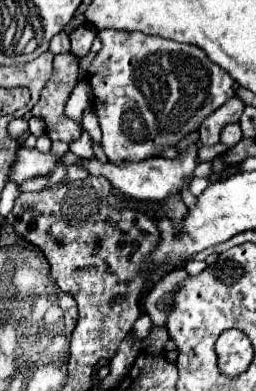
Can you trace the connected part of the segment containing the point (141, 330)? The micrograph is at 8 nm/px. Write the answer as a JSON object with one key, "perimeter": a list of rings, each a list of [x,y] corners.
{"perimeter":[[[141,313],[139,319],[137,319],[135,325],[133,325],[133,333],[135,333],[135,337],[137,337],[137,339],[145,339],[145,337],[151,333],[151,329],[153,329],[153,321],[151,321],[151,317],[149,317],[147,313]]]}

